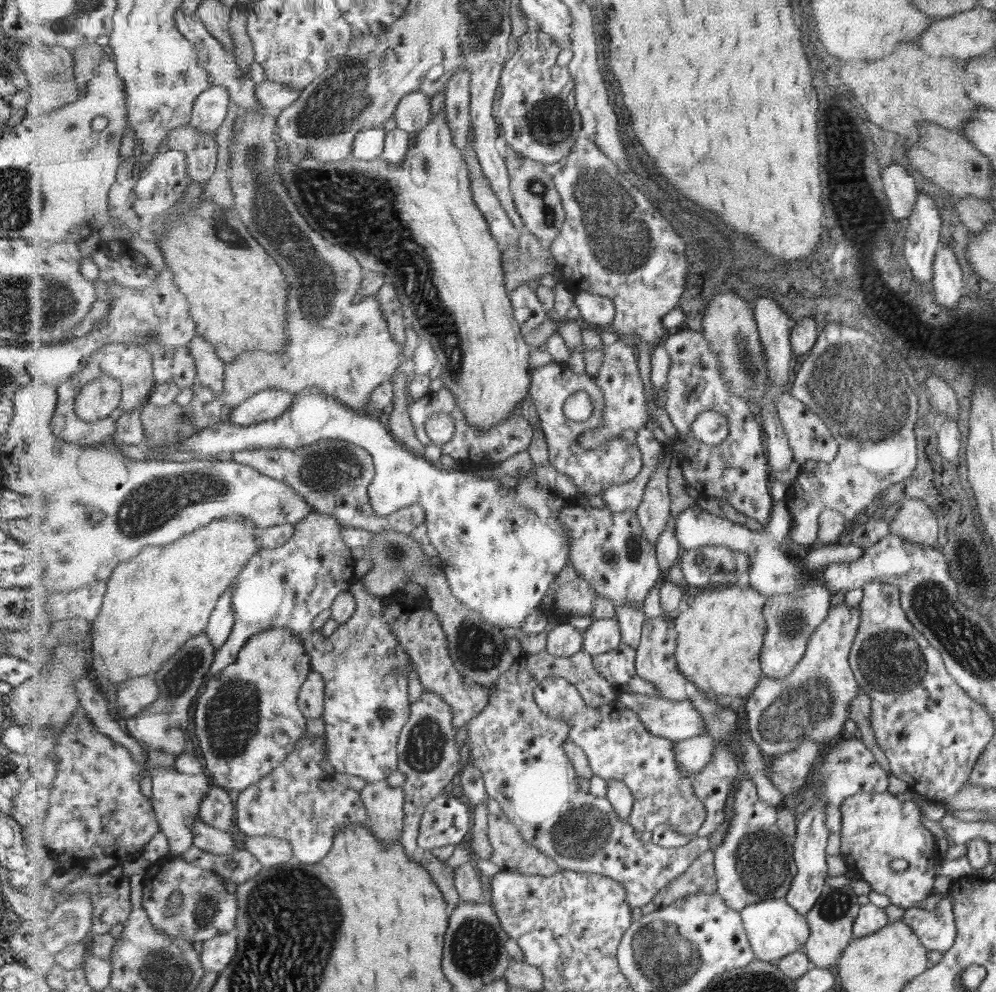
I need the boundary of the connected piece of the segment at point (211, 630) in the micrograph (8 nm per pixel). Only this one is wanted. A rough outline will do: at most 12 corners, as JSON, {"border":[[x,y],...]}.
{"border":[[234,584],[223,593],[206,633],[215,654],[225,646],[236,618]]}

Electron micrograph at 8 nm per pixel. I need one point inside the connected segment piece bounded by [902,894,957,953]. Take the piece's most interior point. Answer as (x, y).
(935, 929)

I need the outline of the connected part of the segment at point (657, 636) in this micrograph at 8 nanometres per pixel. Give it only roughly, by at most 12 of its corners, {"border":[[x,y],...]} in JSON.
{"border":[[665,616],[648,618],[636,670],[660,696],[687,700],[678,637]]}

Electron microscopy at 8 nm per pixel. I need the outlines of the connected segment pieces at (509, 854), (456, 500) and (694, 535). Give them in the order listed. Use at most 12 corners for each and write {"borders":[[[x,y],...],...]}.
{"borders":[[[490,798],[491,862],[501,871],[551,877],[561,869],[526,843],[518,826]],[[317,387],[163,454],[328,439],[372,454],[379,516],[415,504],[455,596],[521,629],[571,562],[550,460],[509,490],[396,441]],[[785,500],[763,531],[694,504],[675,520],[685,550],[725,546],[752,558],[761,594],[802,595],[807,570],[779,547],[790,534]]]}

